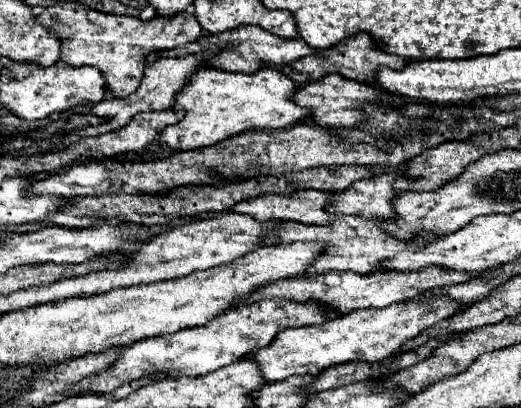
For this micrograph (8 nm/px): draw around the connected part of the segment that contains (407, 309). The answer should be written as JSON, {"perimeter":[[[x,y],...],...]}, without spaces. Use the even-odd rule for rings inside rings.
{"perimeter":[[[438,296],[430,298],[426,304],[410,300],[390,304],[382,310],[356,310],[346,316],[326,320],[324,324],[282,330],[276,334],[272,344],[258,348],[256,352],[252,352],[252,356],[246,358],[252,358],[260,364],[260,370],[264,372],[264,380],[268,380],[268,384],[286,380],[288,376],[306,376],[306,374],[316,376],[330,366],[348,362],[380,362],[392,356],[406,340],[416,338],[426,328],[452,316],[462,308],[464,306],[460,302],[448,296]]]}

